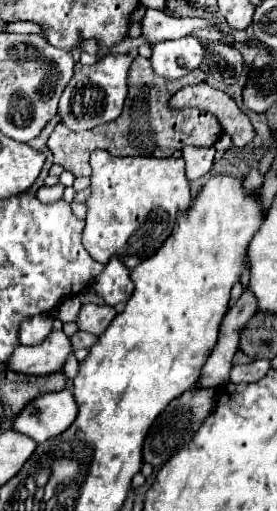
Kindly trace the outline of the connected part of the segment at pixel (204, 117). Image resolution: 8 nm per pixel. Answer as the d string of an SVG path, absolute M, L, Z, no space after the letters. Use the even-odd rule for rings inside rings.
M136 57L128 71L128 97L124 111L118 119L98 125L90 131L70 131L64 123L58 123L48 137L46 145L54 155L54 163L62 165L66 171L70 171L74 177L90 177L90 153L104 149L110 155L148 155L148 157L170 157L174 151L186 147L186 145L202 145L210 147L218 141L222 127L214 115L204 113L200 109L182 109L182 111L170 111L168 101L170 97L186 87L186 85L198 85L206 79L206 73L196 69L182 79L162 79L154 75L150 59Z

